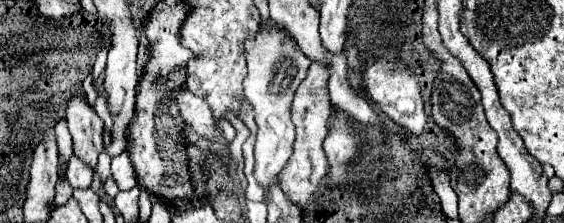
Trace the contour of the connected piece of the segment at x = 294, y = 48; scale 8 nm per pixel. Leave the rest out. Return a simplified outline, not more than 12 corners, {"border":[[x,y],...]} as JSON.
{"border":[[287,30],[245,44],[263,188],[293,154],[291,104],[311,60]]}

